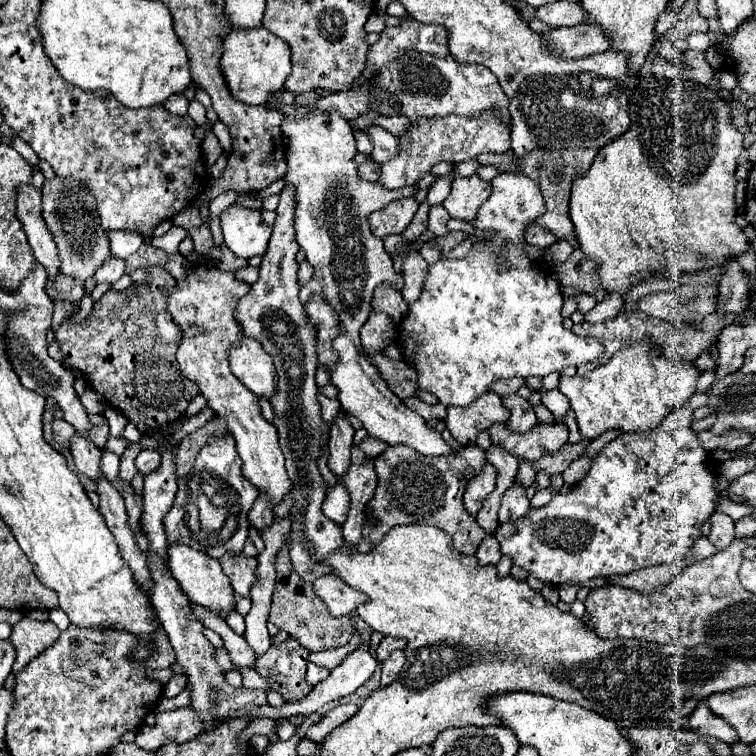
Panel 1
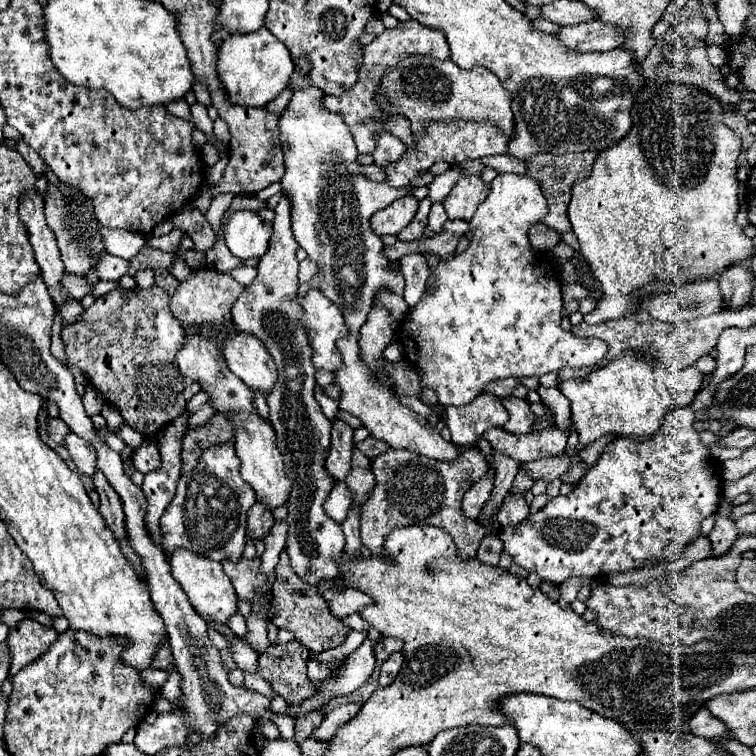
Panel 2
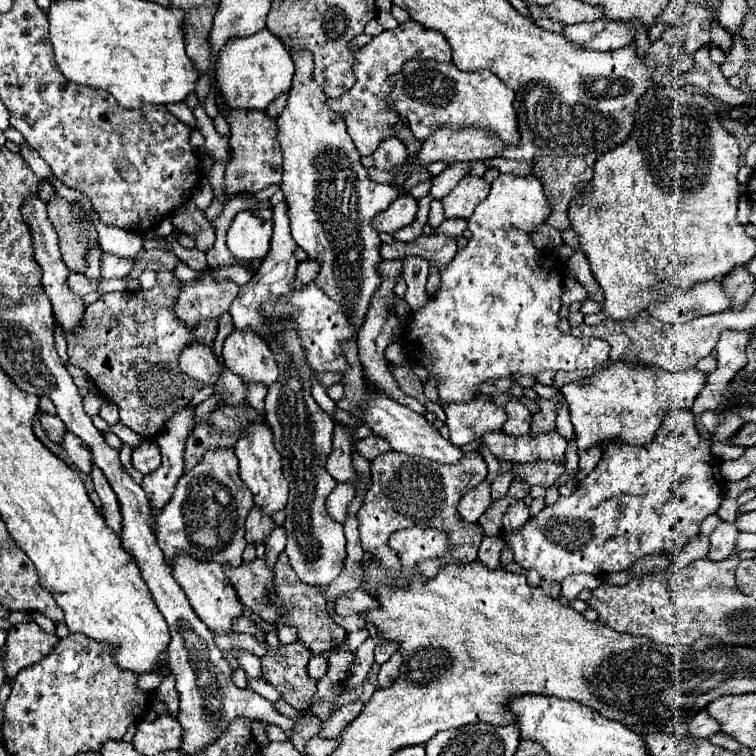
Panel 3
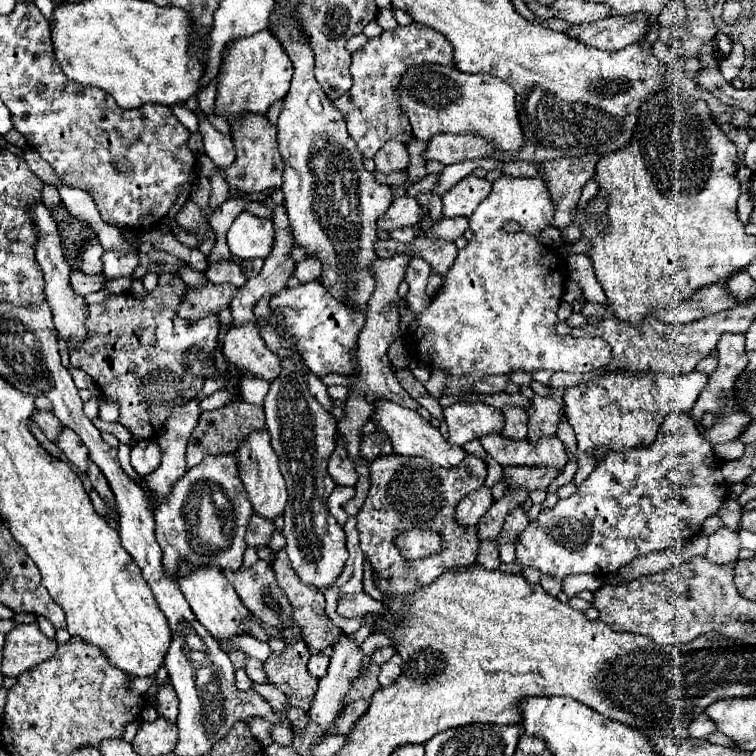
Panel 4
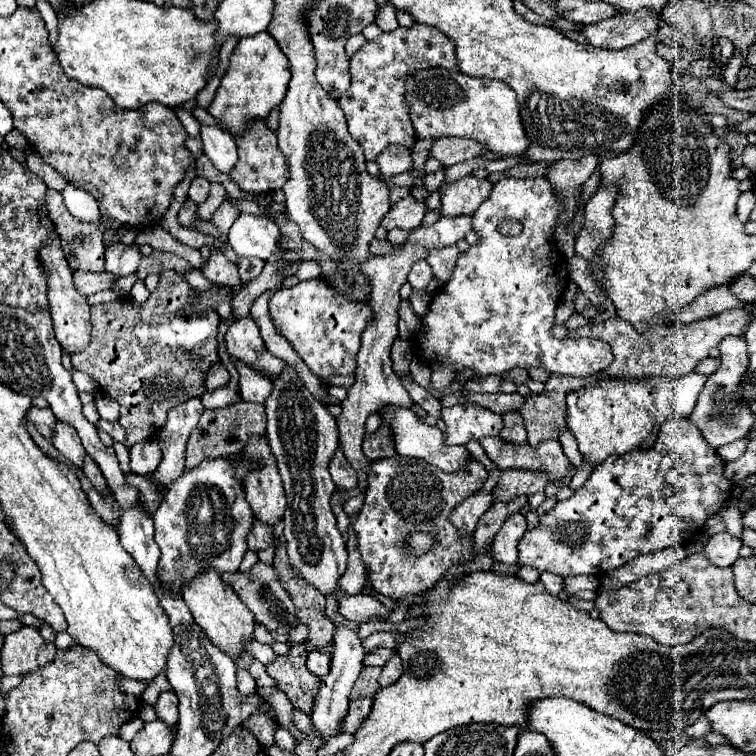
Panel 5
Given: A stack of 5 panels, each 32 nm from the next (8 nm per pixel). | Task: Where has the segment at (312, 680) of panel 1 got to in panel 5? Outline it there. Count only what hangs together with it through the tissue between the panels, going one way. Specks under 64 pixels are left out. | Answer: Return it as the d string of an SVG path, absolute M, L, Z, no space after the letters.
M312 650L310 654L308 654L308 670L312 672L312 674L316 674L316 676L324 676L324 674L328 674L328 670L330 670L330 654L328 652L318 652L318 650Z

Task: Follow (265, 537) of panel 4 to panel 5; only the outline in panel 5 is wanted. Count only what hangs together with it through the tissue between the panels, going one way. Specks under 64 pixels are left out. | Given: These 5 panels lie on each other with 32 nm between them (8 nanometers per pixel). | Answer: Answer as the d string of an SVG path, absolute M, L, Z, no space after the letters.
M254 520L248 536L246 536L246 542L248 542L248 548L250 550L262 550L262 548L270 548L272 546L272 524L260 524L260 520Z

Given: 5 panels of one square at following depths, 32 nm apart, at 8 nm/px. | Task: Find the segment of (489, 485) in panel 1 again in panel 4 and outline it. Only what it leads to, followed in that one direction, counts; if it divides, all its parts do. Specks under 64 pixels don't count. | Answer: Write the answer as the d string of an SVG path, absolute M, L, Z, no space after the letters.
M488 486L478 488L476 492L470 492L468 496L464 496L464 500L460 500L460 504L456 506L456 520L462 526L476 526L480 516L490 508L492 504L492 494Z

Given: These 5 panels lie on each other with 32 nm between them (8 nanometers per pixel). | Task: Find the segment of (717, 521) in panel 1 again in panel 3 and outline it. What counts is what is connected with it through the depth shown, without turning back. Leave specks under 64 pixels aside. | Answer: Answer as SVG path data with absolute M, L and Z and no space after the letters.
M720 520L716 530L710 534L710 560L724 560L734 554L738 540L738 528L726 520Z

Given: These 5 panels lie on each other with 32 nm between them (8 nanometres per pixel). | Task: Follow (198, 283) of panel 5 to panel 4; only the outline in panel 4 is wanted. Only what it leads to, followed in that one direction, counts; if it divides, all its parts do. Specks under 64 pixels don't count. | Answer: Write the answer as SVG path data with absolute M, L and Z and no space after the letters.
M182 266L182 268L178 270L178 276L180 276L188 286L200 286L200 284L206 282L206 278L204 278L202 272L192 270L192 268L188 268L188 266Z

